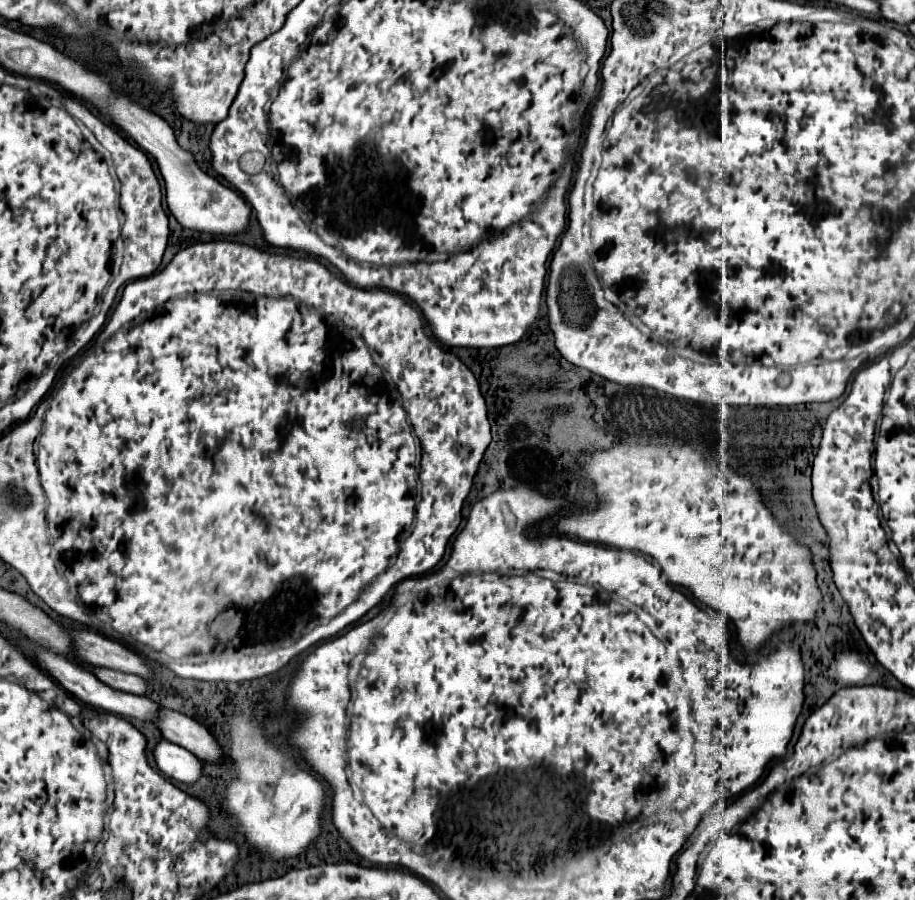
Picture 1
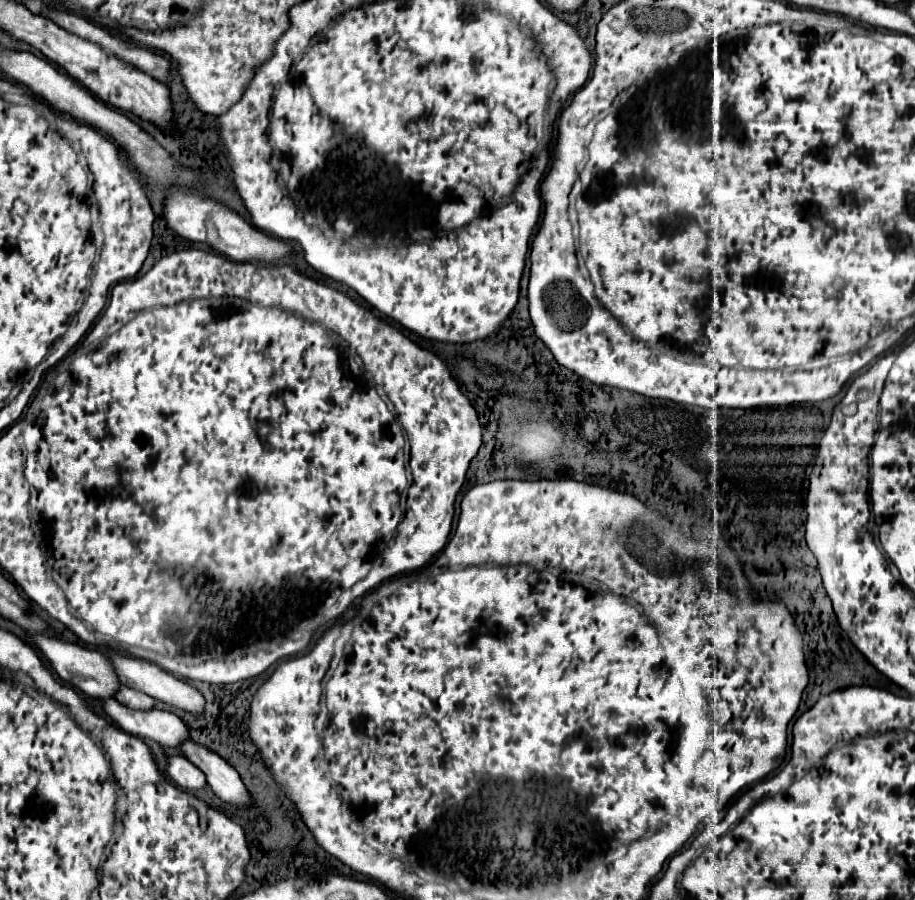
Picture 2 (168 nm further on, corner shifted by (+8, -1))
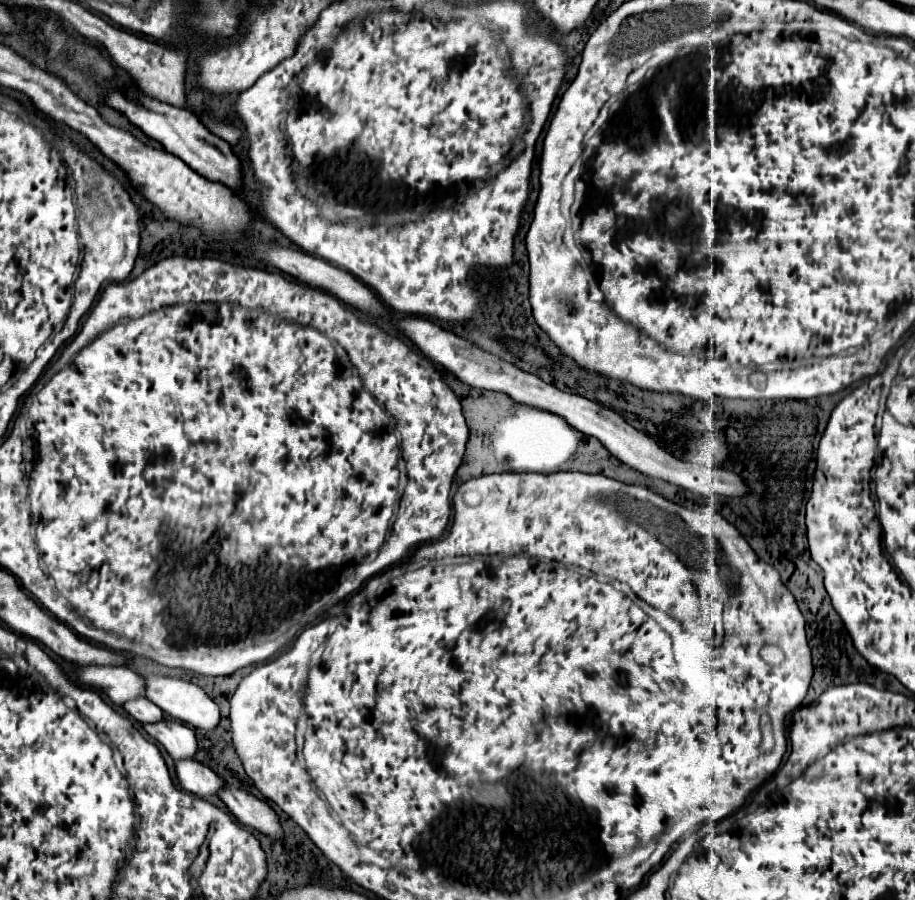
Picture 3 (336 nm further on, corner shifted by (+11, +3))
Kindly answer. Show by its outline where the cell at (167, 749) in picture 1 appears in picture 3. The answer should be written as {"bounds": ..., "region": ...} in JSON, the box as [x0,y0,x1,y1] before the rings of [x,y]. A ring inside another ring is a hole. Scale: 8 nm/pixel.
{"bounds":[176,758,224,796],"region":[[[188,758],[188,760],[176,760],[176,776],[182,786],[182,790],[196,794],[196,796],[210,796],[216,794],[218,788],[222,788],[224,780],[212,772],[208,766]]]}

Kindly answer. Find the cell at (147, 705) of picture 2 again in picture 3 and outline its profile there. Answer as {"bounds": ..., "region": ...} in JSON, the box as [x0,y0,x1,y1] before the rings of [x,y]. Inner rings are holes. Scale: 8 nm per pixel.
{"bounds":[124,696,162,722],"region":[[[138,696],[134,700],[128,700],[124,704],[124,710],[138,722],[158,722],[162,718],[162,710],[152,702],[148,700],[146,696]]]}

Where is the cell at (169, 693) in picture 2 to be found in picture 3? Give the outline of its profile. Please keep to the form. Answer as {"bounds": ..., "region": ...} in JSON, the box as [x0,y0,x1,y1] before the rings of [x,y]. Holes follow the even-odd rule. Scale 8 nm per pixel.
{"bounds":[144,674,220,730],"region":[[[162,674],[144,676],[146,696],[160,706],[168,716],[192,724],[194,728],[214,730],[220,720],[220,710],[212,698],[196,684],[182,678]]]}

